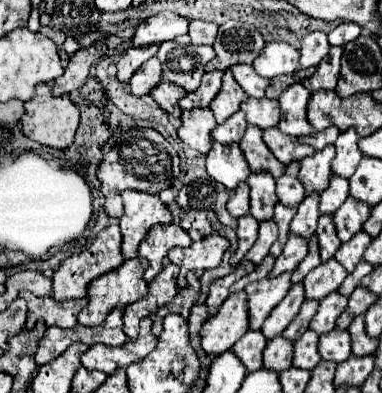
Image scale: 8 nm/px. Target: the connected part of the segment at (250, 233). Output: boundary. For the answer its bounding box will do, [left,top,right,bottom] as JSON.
[231,215,259,265]

